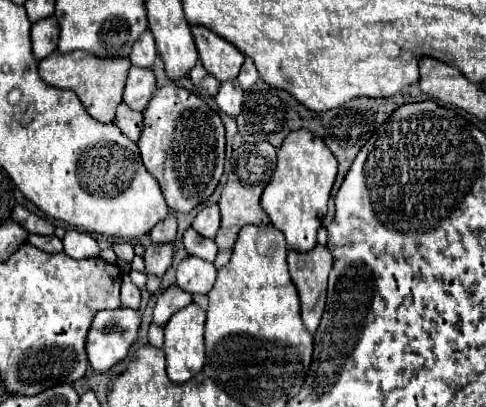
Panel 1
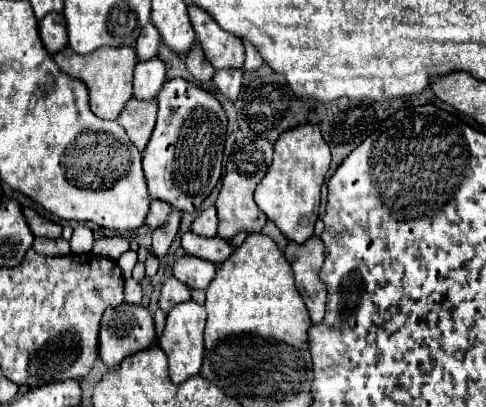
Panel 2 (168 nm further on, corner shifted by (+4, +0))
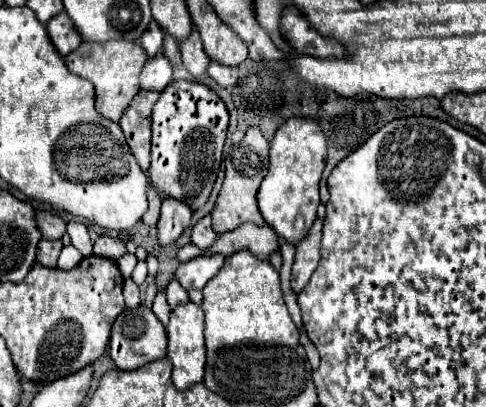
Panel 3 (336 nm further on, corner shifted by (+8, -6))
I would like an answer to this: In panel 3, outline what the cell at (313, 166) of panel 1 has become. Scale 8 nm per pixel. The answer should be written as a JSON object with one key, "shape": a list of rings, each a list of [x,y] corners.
{"shape":[[[292,117],[278,127],[270,141],[270,167],[258,189],[258,207],[264,221],[276,231],[280,241],[290,245],[300,243],[316,221],[316,209],[320,205],[318,183],[326,165],[324,159],[326,139],[314,119]]]}

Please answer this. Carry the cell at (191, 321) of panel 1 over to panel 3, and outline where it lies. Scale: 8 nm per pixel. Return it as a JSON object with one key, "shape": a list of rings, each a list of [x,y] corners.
{"shape":[[[186,303],[176,307],[170,313],[170,323],[166,327],[168,333],[168,361],[172,363],[172,383],[176,389],[184,391],[194,383],[200,383],[204,377],[204,361],[206,361],[206,349],[204,349],[204,313],[202,307],[196,303]]]}

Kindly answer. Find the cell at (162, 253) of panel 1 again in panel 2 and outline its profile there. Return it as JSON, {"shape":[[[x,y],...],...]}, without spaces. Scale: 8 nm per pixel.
{"shape":[[[172,209],[172,213],[168,215],[168,219],[164,221],[164,225],[160,225],[156,231],[154,231],[154,237],[152,237],[152,253],[162,259],[166,255],[166,251],[170,249],[178,229],[180,229],[180,217],[182,217],[182,211],[180,209]]]}

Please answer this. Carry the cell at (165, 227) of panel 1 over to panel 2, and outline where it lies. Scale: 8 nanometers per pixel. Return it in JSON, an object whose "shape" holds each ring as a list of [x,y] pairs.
{"shape":[[[152,199],[150,203],[150,211],[148,211],[148,217],[146,217],[146,225],[150,229],[156,229],[158,225],[162,225],[168,217],[168,213],[172,211],[172,207],[160,199]]]}

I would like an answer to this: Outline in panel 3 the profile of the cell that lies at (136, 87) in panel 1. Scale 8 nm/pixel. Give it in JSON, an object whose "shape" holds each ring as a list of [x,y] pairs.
{"shape":[[[160,53],[146,61],[140,73],[140,89],[142,91],[162,91],[172,81],[172,67],[168,59]]]}

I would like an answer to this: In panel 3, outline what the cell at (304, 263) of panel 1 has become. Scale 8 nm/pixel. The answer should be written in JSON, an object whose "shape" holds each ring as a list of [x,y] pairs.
{"shape":[[[316,219],[316,223],[302,239],[302,243],[296,245],[296,257],[294,257],[292,275],[290,275],[290,287],[296,295],[304,289],[304,285],[312,277],[320,261],[320,235],[322,235],[322,221]]]}

